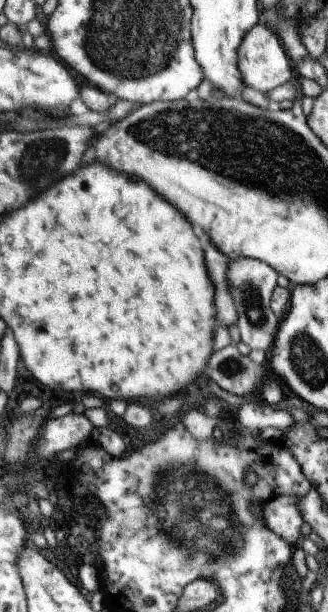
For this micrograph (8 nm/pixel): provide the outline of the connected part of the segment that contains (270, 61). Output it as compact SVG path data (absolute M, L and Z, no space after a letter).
M258 23L244 37L239 50L239 64L242 78L247 87L269 93L287 83L294 76L294 63L278 33L267 23Z

